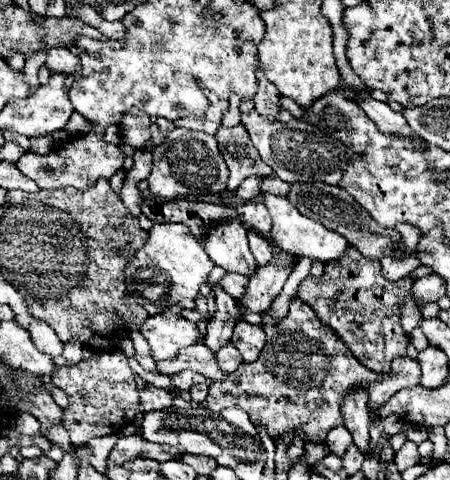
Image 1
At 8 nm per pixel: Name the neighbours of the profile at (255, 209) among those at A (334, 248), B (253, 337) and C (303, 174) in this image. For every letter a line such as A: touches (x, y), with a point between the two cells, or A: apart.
A: touches (269, 214)
B: apart
C: apart

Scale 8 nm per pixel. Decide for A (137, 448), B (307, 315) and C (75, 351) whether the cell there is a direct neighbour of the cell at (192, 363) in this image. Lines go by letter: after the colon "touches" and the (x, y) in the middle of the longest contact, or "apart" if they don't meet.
A: apart
B: touches (219, 381)
C: apart

